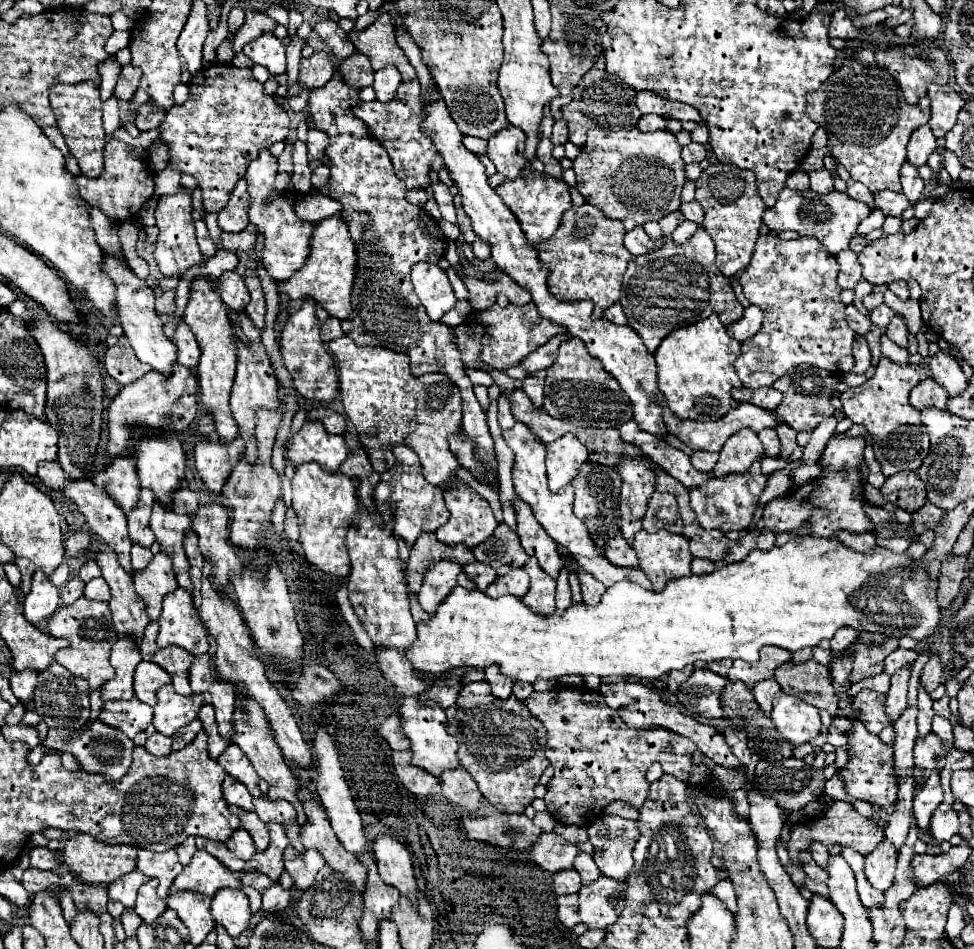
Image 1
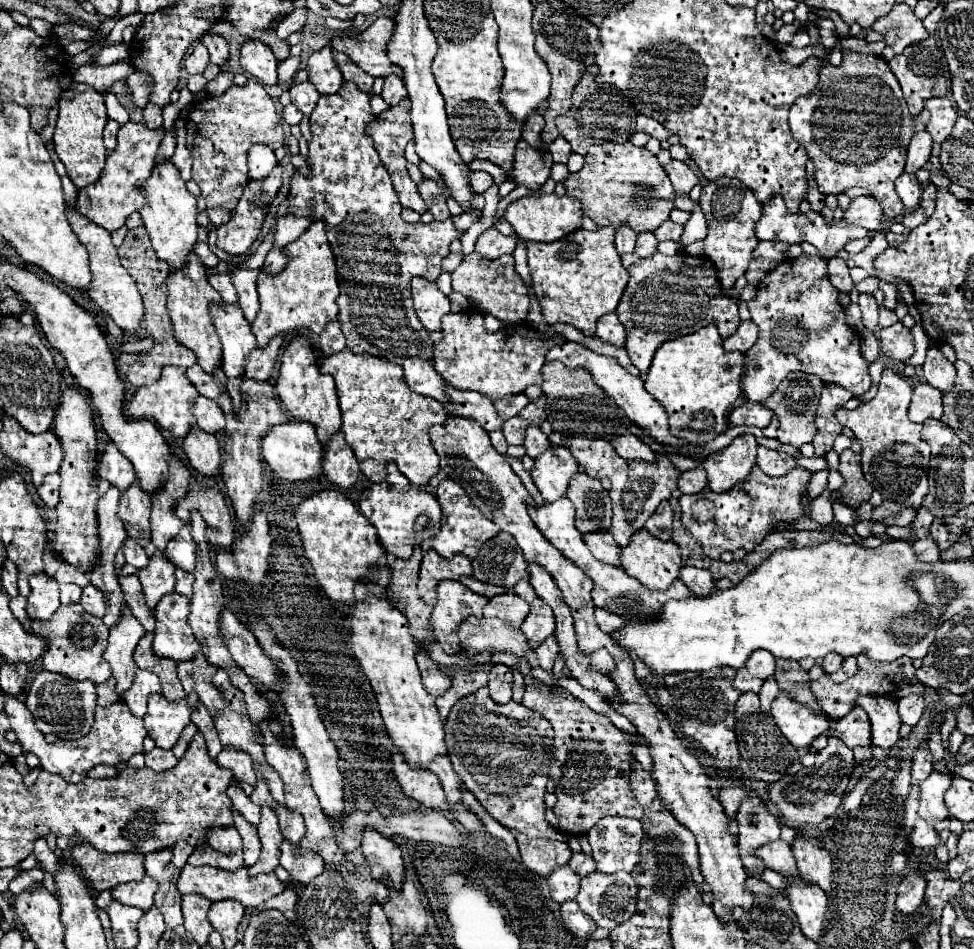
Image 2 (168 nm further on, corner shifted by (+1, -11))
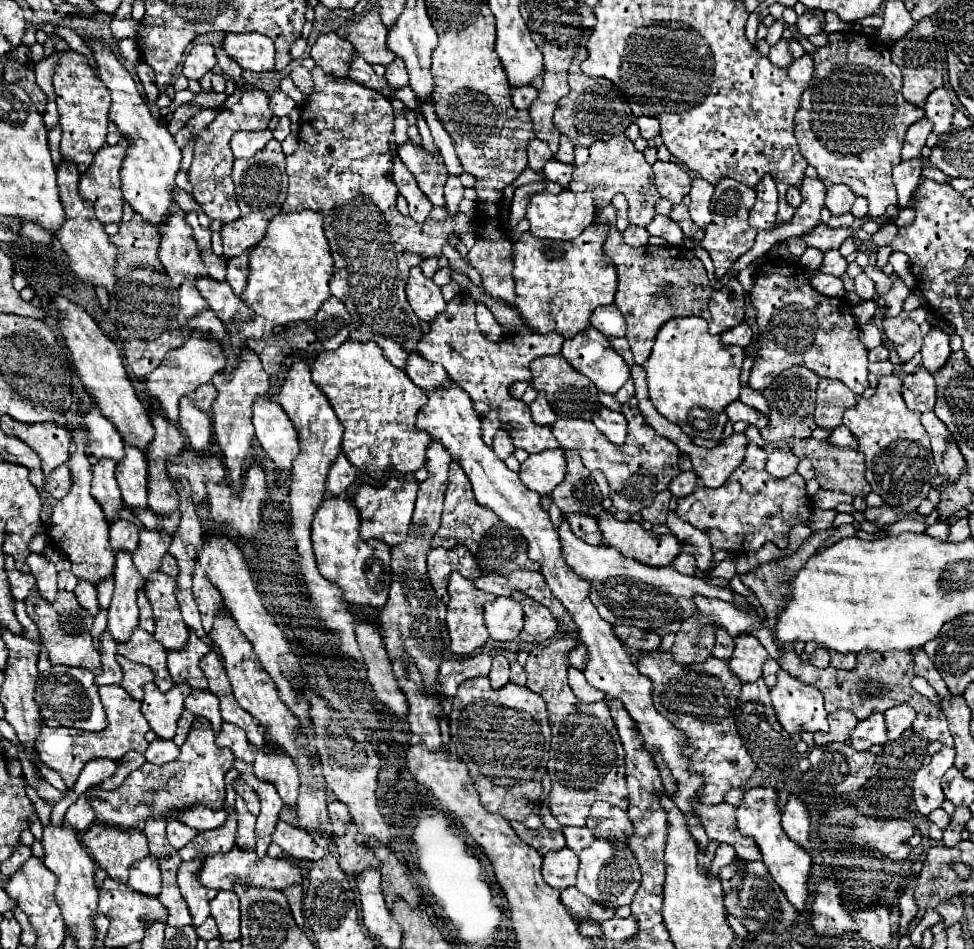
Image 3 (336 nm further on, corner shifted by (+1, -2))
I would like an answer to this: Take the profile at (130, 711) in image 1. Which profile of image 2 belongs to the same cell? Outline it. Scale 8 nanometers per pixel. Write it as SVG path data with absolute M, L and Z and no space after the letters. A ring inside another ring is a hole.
M6 695L6 709L4 711L10 719L10 725L12 725L10 729L16 733L16 739L22 745L24 755L34 753L40 759L40 765L44 771L60 775L68 783L82 781L86 777L86 773L96 765L118 765L118 763L126 763L136 753L144 753L144 747L142 747L142 741L146 737L144 723L142 723L142 719L138 719L130 713L130 709L124 701L118 701L114 705L106 705L105 707L96 706L92 733L88 733L86 737L82 737L78 741L58 739L54 743L46 743L44 735L36 729L34 717L28 711L28 707L14 697Z

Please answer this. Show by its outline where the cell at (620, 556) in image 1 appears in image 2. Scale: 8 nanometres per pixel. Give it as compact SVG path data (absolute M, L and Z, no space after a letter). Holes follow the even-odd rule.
M598 531L598 533L588 533L582 535L586 547L592 551L592 555L602 561L602 563L610 563L610 565L618 565L620 563L620 545L616 545L614 537L610 535L610 531Z

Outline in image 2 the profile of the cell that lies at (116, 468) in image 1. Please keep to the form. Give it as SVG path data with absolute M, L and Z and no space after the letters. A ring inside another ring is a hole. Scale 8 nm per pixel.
M114 443L106 445L106 449L98 461L98 477L108 479L120 491L128 489L128 485L132 485L132 481L136 479L132 463L116 449Z

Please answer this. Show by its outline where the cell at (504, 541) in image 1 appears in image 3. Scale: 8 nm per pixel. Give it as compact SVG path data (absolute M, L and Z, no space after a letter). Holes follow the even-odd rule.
M498 522L480 542L476 562L484 574L510 574L514 570L540 570L540 564L528 558L526 540L508 524Z

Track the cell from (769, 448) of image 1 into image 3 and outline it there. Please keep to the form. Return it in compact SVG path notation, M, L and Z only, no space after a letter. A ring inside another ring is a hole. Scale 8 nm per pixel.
M774 448L768 456L766 470L776 478L786 478L792 472L796 472L798 456L790 448Z

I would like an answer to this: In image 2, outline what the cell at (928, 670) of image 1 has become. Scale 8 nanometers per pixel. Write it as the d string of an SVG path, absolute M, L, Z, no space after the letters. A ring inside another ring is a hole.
M904 697L898 701L898 713L900 713L900 721L904 725L910 725L914 727L918 723L918 719L922 717L922 711L924 711L924 699L922 697Z

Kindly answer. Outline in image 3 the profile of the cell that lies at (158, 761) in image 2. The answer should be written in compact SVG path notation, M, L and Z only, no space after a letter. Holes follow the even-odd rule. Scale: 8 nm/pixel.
M156 738L154 742L150 742L148 750L144 752L146 760L152 764L158 764L158 766L176 760L178 754L180 754L180 748L172 740L162 740L162 738Z

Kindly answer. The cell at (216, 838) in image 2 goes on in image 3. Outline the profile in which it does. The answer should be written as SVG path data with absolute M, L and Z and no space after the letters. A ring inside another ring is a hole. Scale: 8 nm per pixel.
M196 804L196 806L180 812L178 816L180 816L180 820L184 824L188 824L190 828L194 828L198 832L220 828L228 820L228 812L224 808L222 810L210 810L206 806L202 806L202 804Z

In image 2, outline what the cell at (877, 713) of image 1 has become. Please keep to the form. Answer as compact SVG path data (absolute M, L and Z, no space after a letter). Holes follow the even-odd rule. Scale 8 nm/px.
M860 707L852 709L852 713L848 713L846 717L836 721L836 725L826 733L826 737L838 737L850 749L854 749L858 745L860 747L870 747L870 741L868 741L868 715Z

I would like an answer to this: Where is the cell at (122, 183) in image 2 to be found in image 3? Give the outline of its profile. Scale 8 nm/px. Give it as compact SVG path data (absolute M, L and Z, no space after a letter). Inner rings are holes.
M124 136L114 146L104 146L90 168L80 174L80 196L90 200L96 210L96 218L102 224L120 222L122 218L122 192L120 192L120 168L128 152L128 138Z

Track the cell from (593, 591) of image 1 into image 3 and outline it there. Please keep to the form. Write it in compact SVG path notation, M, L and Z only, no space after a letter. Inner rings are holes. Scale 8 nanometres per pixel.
M614 624L614 634L616 638L622 640L622 644L626 644L628 648L640 650L640 652L652 652L658 650L660 646L660 636L636 626L628 626L628 624Z

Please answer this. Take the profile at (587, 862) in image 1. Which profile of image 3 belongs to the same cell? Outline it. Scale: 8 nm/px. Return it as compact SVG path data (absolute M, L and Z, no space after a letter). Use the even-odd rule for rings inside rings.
M564 828L562 834L566 836L566 846L572 848L576 854L580 854L584 848L588 848L588 844L592 844L592 840L596 840L588 828Z

